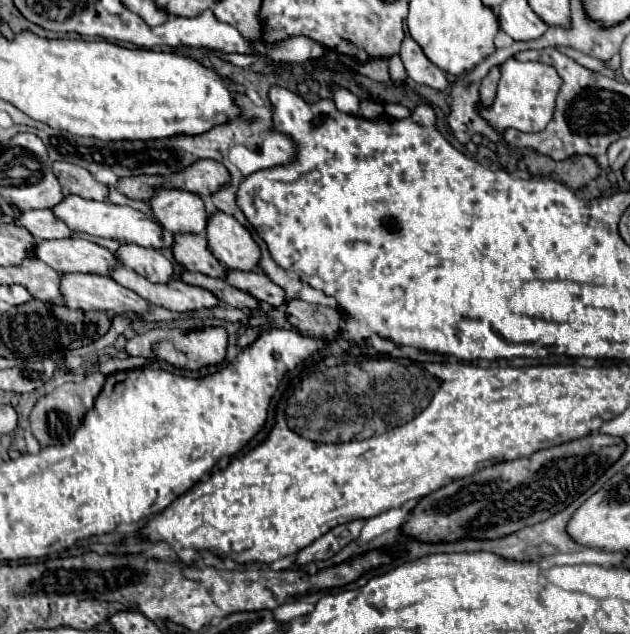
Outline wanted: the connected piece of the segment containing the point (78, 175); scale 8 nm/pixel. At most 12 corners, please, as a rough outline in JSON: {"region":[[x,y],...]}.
{"region":[[68,162],[52,168],[66,194],[106,200],[108,186]]}

